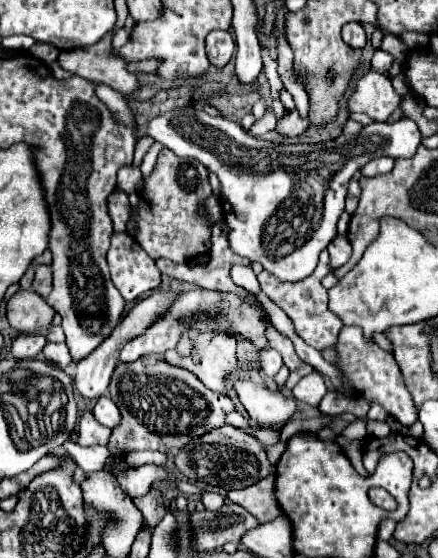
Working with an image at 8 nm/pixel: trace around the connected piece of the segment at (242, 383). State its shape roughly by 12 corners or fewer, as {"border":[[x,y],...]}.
{"border":[[240,376],[234,390],[250,418],[280,426],[298,410],[292,396]]}

